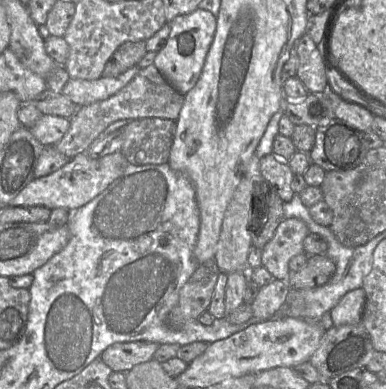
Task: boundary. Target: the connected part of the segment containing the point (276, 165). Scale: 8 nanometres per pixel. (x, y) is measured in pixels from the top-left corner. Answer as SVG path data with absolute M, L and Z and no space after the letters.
M274 153L259 159L259 167L262 177L276 190L284 202L290 201L294 196L291 187L293 171L287 161L276 158Z

